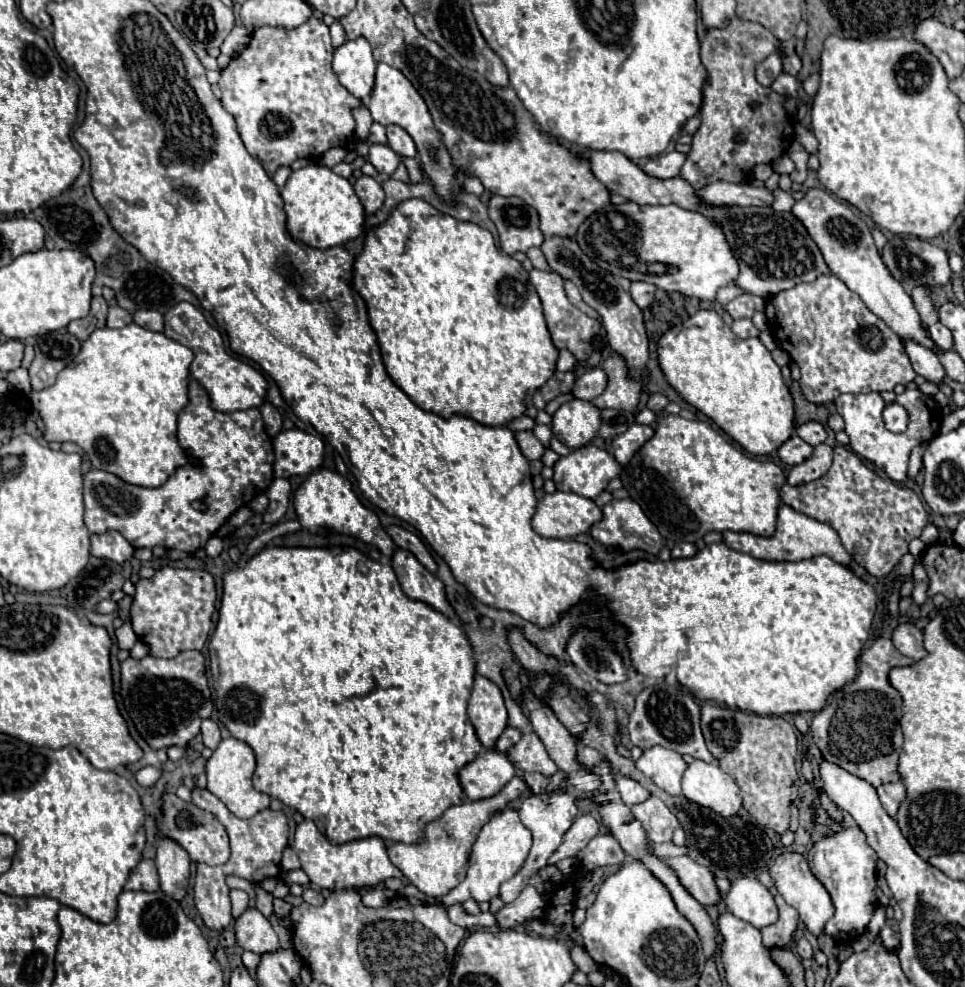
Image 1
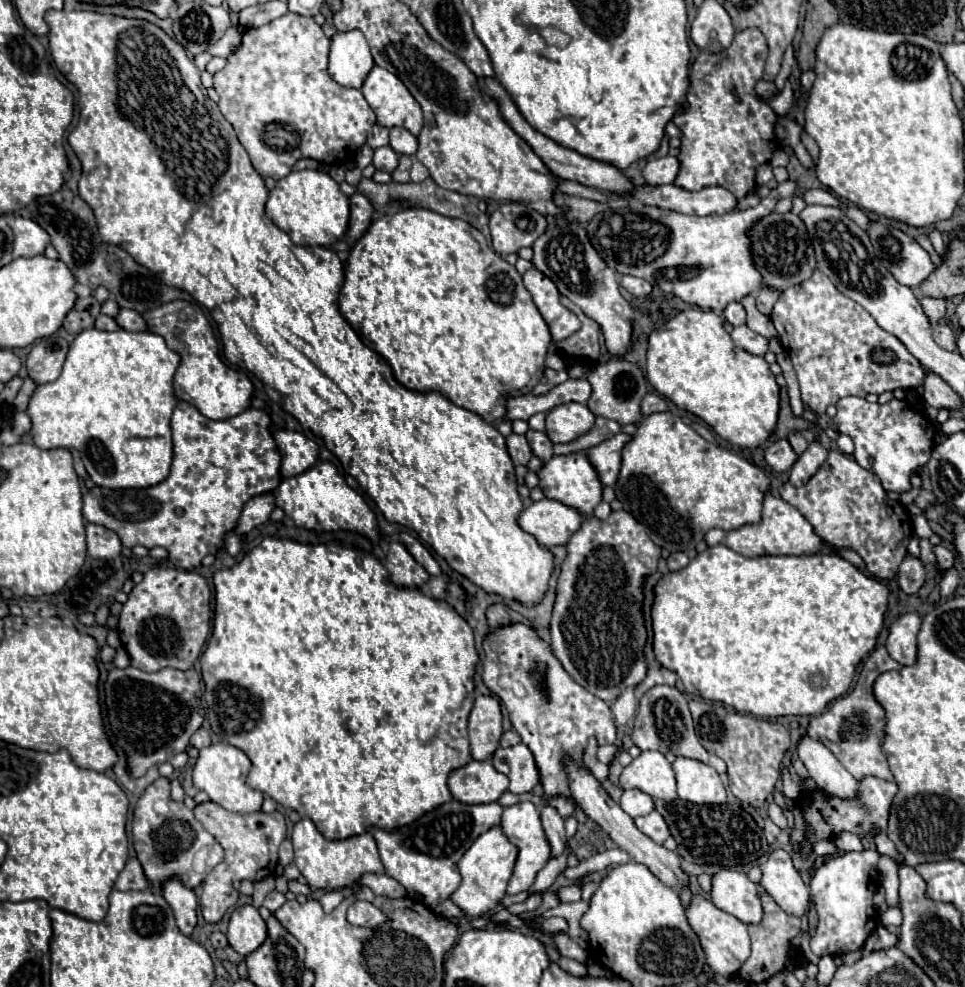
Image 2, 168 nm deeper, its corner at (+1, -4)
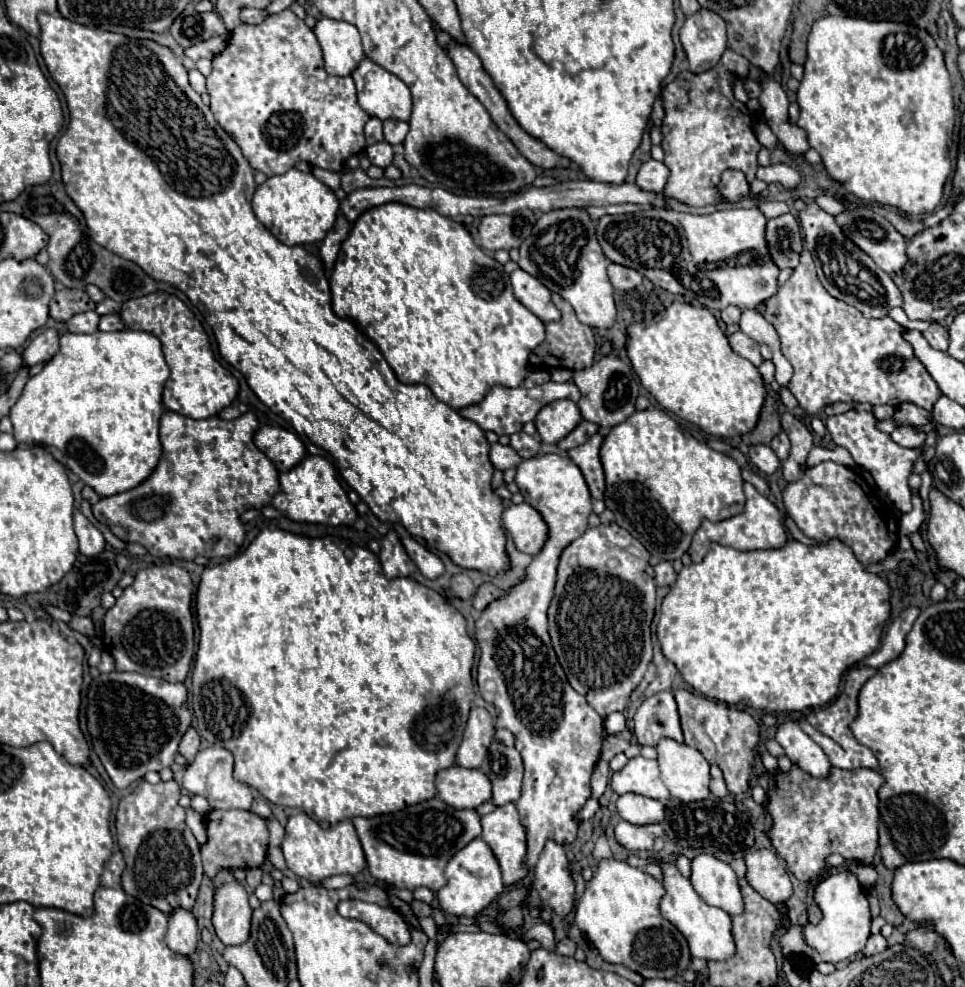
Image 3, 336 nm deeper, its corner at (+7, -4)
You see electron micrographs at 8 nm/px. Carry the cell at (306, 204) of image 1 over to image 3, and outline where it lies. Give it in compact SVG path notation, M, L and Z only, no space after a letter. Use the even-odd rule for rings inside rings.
M289 169L285 175L269 177L257 187L253 197L257 219L285 245L305 245L321 241L333 227L339 213L339 199L313 173Z

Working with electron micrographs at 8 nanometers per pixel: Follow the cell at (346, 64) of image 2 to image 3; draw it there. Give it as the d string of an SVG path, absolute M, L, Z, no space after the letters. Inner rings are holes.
M321 19L315 25L315 35L323 49L325 71L329 75L347 77L357 69L361 63L361 39L355 25Z

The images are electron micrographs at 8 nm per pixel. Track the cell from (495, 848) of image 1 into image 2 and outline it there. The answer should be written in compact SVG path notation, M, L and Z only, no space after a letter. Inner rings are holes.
M491 827L487 833L475 839L475 843L465 851L461 861L457 863L461 873L461 885L451 895L451 901L467 917L481 917L483 913L493 911L505 895L505 887L513 873L515 859L517 859L517 847L503 835L501 827Z

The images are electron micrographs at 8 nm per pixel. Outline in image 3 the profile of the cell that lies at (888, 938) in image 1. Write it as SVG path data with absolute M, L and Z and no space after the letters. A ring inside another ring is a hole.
M873 933L873 935L869 935L869 939L867 939L867 945L865 945L865 949L863 949L863 955L871 956L875 955L875 953L881 953L885 947L887 947L885 937L883 937L881 933Z

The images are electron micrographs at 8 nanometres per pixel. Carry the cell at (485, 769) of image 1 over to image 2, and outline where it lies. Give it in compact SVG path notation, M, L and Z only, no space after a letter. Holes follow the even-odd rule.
M469 761L465 767L451 771L447 779L453 797L469 805L497 801L507 791L507 785L509 779L495 771L489 761Z

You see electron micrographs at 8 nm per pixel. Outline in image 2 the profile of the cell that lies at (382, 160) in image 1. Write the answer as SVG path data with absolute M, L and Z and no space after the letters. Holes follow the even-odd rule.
M389 145L375 149L375 155L373 155L373 165L375 165L375 169L393 173L393 171L397 169L397 161L399 161L399 155L397 155Z

